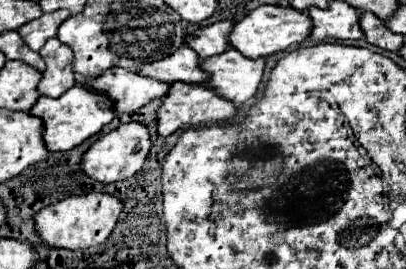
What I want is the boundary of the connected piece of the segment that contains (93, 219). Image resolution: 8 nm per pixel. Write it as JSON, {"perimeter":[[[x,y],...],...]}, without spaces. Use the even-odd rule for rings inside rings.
{"perimeter":[[[85,193],[77,197],[67,197],[59,203],[53,203],[41,209],[35,215],[35,227],[41,239],[51,247],[65,249],[89,249],[101,245],[113,231],[119,215],[123,211],[123,203],[109,193]]]}

